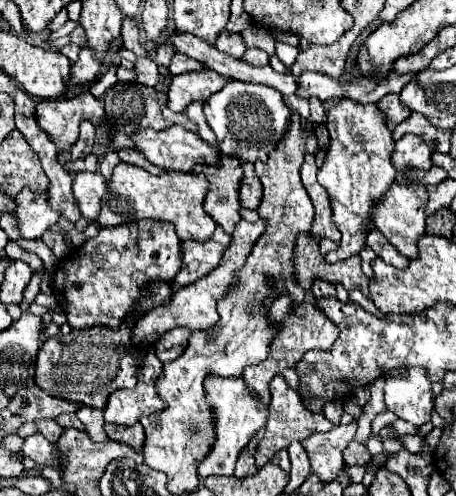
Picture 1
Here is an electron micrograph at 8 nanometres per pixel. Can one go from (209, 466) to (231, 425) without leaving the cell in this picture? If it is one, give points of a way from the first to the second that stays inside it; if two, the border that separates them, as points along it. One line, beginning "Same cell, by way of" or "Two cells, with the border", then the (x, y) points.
Same cell, by way of (225, 446)

